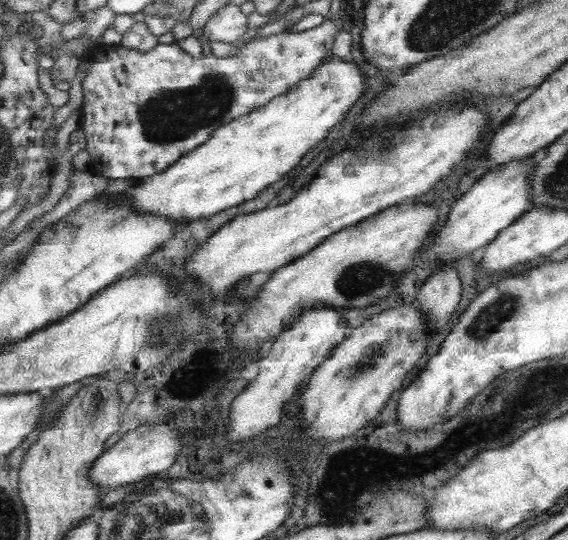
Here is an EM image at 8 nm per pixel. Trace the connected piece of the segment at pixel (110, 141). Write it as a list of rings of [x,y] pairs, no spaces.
[[[341,16],[337,21],[325,18],[324,22],[320,25],[303,30],[301,32],[285,31],[279,34],[270,34],[265,37],[254,37],[250,41],[242,44],[239,48],[236,48],[230,52],[229,56],[216,57],[212,53],[203,54],[201,57],[192,57],[182,51],[177,44],[158,44],[152,51],[144,53],[137,49],[130,49],[120,47],[116,49],[115,46],[108,46],[108,49],[102,47],[94,53],[94,57],[88,58],[87,66],[85,67],[85,76],[83,79],[83,102],[80,107],[80,119],[79,127],[83,130],[86,139],[86,147],[92,156],[90,165],[90,172],[96,175],[106,176],[108,178],[120,178],[132,179],[132,177],[150,177],[157,173],[166,171],[171,165],[174,165],[179,158],[184,157],[187,153],[194,151],[199,145],[204,145],[212,137],[213,133],[223,125],[228,125],[231,121],[238,119],[244,115],[255,112],[256,110],[268,105],[275,97],[284,95],[289,91],[292,91],[300,82],[305,81],[308,77],[312,77],[312,74],[323,64],[322,59],[327,55],[332,56],[332,47],[334,47],[334,39],[336,39],[336,33],[342,30],[344,21],[348,20],[348,17]]]

